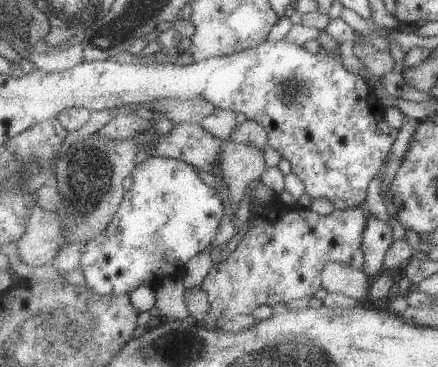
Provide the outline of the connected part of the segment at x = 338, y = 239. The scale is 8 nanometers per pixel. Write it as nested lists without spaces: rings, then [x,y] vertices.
[[[257,180],[253,181],[250,185],[250,189],[248,190],[248,194],[252,197],[252,202],[250,202],[251,208],[251,216],[250,222],[252,225],[249,230],[242,236],[242,239],[236,246],[236,249],[221,263],[215,265],[211,272],[207,275],[207,278],[203,282],[204,289],[208,292],[208,299],[210,302],[210,316],[209,316],[209,324],[211,327],[216,328],[215,321],[219,320],[223,317],[229,317],[230,319],[234,319],[238,317],[239,314],[251,314],[251,312],[255,312],[259,306],[263,306],[263,304],[269,305],[270,307],[275,306],[275,304],[279,304],[279,302],[289,302],[289,300],[295,300],[295,298],[305,298],[305,296],[313,296],[319,288],[324,286],[323,280],[323,269],[328,262],[336,262],[343,263],[349,265],[353,268],[359,269],[360,271],[364,271],[364,266],[366,263],[365,252],[363,252],[363,233],[366,230],[366,226],[369,220],[368,212],[361,207],[355,207],[352,209],[337,209],[335,208],[332,213],[328,215],[321,215],[317,212],[311,211],[307,207],[294,205],[293,207],[281,206],[279,203],[279,198],[277,192],[269,188],[263,184],[262,181]]]

